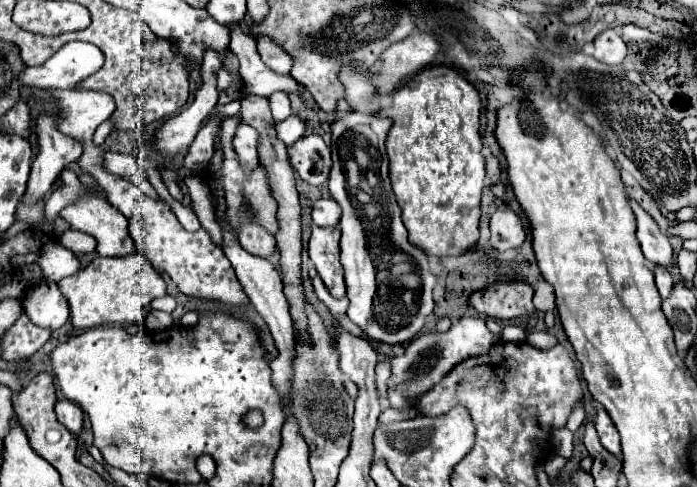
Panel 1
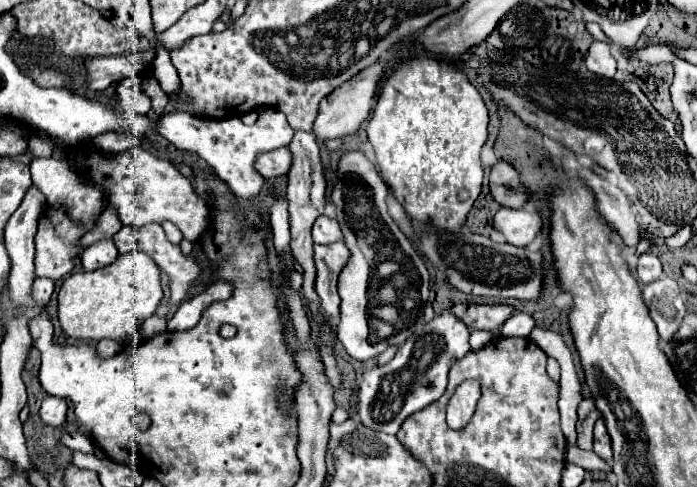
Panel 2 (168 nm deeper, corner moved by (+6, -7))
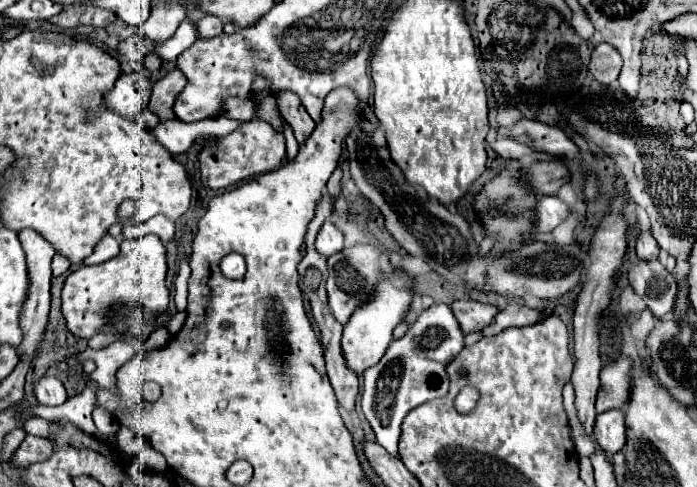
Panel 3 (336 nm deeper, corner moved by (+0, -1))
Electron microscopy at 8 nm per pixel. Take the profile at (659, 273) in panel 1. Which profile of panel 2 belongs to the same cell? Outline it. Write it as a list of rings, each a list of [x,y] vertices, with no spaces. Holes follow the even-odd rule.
[[[645,252],[639,256],[639,264],[637,264],[637,272],[643,284],[649,284],[657,278],[661,278],[663,270],[661,270],[661,262],[657,256],[653,256],[651,252]]]

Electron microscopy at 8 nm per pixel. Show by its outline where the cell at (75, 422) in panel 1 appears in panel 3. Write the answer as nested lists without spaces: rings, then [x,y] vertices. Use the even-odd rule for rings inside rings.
[[[43,376],[35,384],[33,392],[35,392],[35,398],[39,400],[39,404],[43,404],[43,406],[61,406],[67,400],[63,384],[53,376]]]

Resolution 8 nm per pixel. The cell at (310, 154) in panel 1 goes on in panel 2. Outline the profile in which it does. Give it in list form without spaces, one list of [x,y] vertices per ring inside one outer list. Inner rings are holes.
[[[275,148],[269,152],[261,152],[255,160],[255,168],[265,180],[285,176],[289,172],[289,166],[291,166],[291,156],[287,148]]]

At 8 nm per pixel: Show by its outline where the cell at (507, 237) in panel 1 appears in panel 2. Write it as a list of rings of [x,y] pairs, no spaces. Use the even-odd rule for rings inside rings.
[[[501,208],[495,214],[495,228],[503,232],[507,242],[513,246],[527,246],[541,230],[541,226],[543,226],[543,220],[539,212]]]

